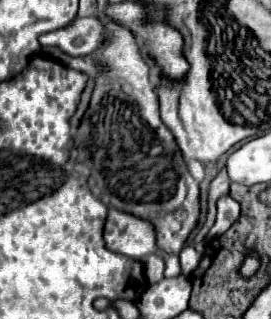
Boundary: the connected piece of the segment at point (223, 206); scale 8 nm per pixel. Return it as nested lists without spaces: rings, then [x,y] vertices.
[[[230,194],[220,196],[218,198],[218,218],[216,218],[214,226],[210,228],[206,240],[212,240],[218,234],[224,234],[230,228],[230,224],[238,220],[238,216],[240,216],[240,204],[234,202],[234,198]]]

